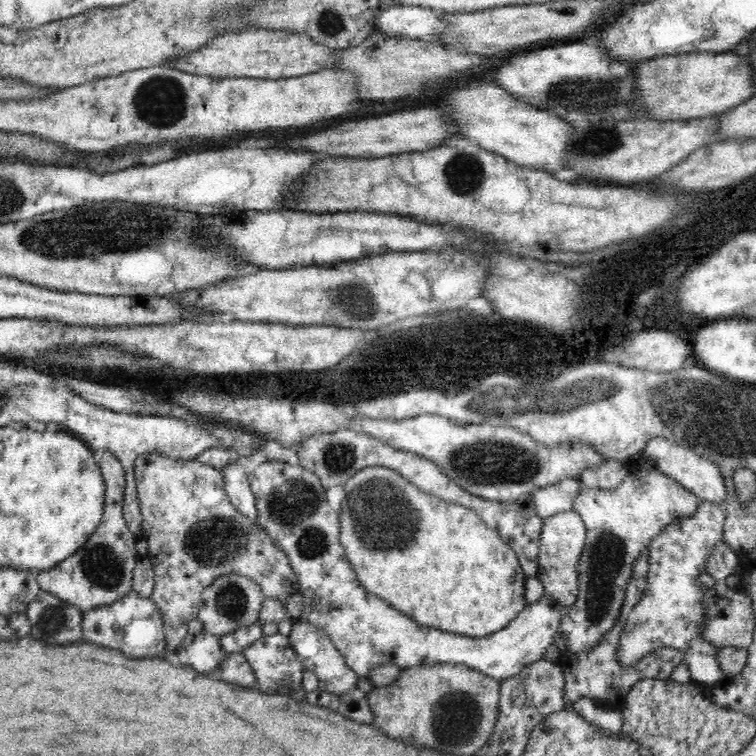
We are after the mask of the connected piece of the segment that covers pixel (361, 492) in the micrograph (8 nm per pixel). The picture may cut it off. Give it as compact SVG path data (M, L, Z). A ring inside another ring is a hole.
M370 466L358 470L341 487L341 490L344 492L344 497L340 502L340 544L342 544L342 549L344 549L344 555L350 561L350 566L352 566L354 573L357 574L358 582L360 582L363 588L380 597L394 609L416 619L422 626L434 627L448 633L469 637L485 637L506 628L527 606L525 601L526 577L519 563L518 555L506 542L502 541L498 532L486 526L486 523L477 515L475 510L466 508L464 505L446 502L433 494L428 494L409 480L406 480L395 470L384 466Z

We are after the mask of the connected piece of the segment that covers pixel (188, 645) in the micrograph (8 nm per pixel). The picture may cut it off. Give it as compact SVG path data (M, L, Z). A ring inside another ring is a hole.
M193 618L189 631L176 650L182 664L190 664L198 672L214 672L228 653L220 645L220 636L208 632L203 622Z

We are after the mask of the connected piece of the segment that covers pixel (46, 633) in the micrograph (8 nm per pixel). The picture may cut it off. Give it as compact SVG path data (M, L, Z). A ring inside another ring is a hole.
M41 590L38 596L30 602L26 610L28 620L32 622L32 636L36 640L48 642L48 644L68 644L82 638L83 612L72 604L63 603L63 600L52 593Z

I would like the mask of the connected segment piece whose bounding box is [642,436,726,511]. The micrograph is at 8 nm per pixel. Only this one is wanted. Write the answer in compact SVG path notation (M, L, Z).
M660 436L651 438L646 443L642 454L645 459L644 466L663 472L702 501L718 503L718 506L722 506L722 509L726 511L726 487L719 466L715 462L702 458L702 455L694 452L689 447L680 446L678 443L670 441L670 439Z

